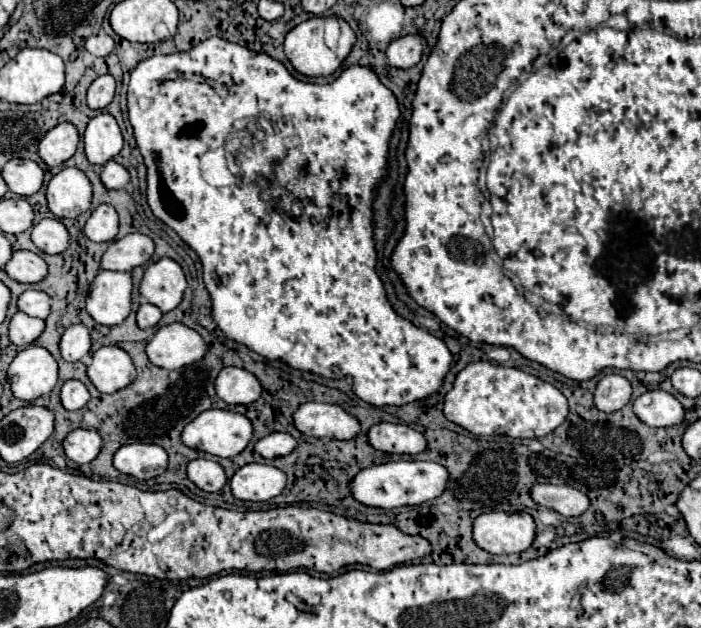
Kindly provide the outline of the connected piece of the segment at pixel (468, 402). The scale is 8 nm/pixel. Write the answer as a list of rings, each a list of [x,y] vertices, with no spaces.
[[[472,362],[456,374],[452,390],[444,396],[444,416],[476,436],[508,434],[510,438],[544,438],[568,416],[564,394],[518,368],[492,362]]]

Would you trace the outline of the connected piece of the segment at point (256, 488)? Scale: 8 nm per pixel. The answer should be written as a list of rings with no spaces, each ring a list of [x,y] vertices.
[[[246,464],[230,480],[232,494],[238,500],[264,502],[278,496],[286,486],[286,474],[268,464]]]

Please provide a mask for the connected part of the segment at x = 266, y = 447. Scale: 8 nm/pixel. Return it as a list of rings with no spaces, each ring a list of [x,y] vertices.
[[[272,432],[268,436],[264,436],[262,440],[256,442],[254,450],[266,458],[266,460],[272,460],[272,458],[280,458],[280,456],[286,456],[290,454],[292,450],[296,448],[296,440],[286,434],[286,432]]]

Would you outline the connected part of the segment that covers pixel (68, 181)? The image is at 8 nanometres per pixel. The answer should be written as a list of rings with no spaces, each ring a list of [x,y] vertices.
[[[62,168],[46,188],[48,210],[58,218],[76,218],[90,208],[92,186],[78,168]]]

